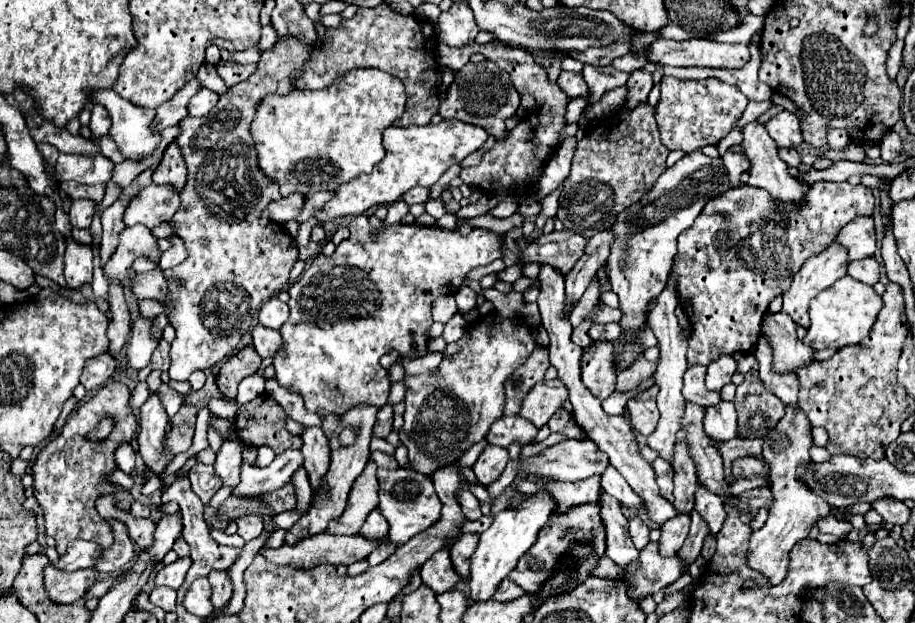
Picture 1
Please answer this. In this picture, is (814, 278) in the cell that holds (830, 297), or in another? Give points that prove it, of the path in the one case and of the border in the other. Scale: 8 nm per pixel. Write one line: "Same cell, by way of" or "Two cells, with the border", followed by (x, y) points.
Two cells, with the border (807, 328), (810, 326), (810, 305), (815, 296), (818, 296), (819, 292), (822, 292), (825, 288), (832, 286), (839, 278), (848, 275)

